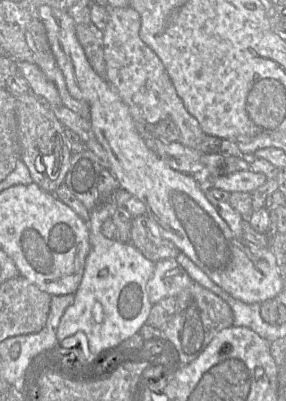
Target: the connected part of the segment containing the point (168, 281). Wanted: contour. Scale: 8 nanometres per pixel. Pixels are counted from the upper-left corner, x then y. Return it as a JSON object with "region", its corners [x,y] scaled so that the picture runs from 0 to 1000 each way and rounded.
{"region":[[[612,646],[556,648],[510,711],[517,746],[538,758],[587,738],[619,741],[668,703],[650,673]]]}

